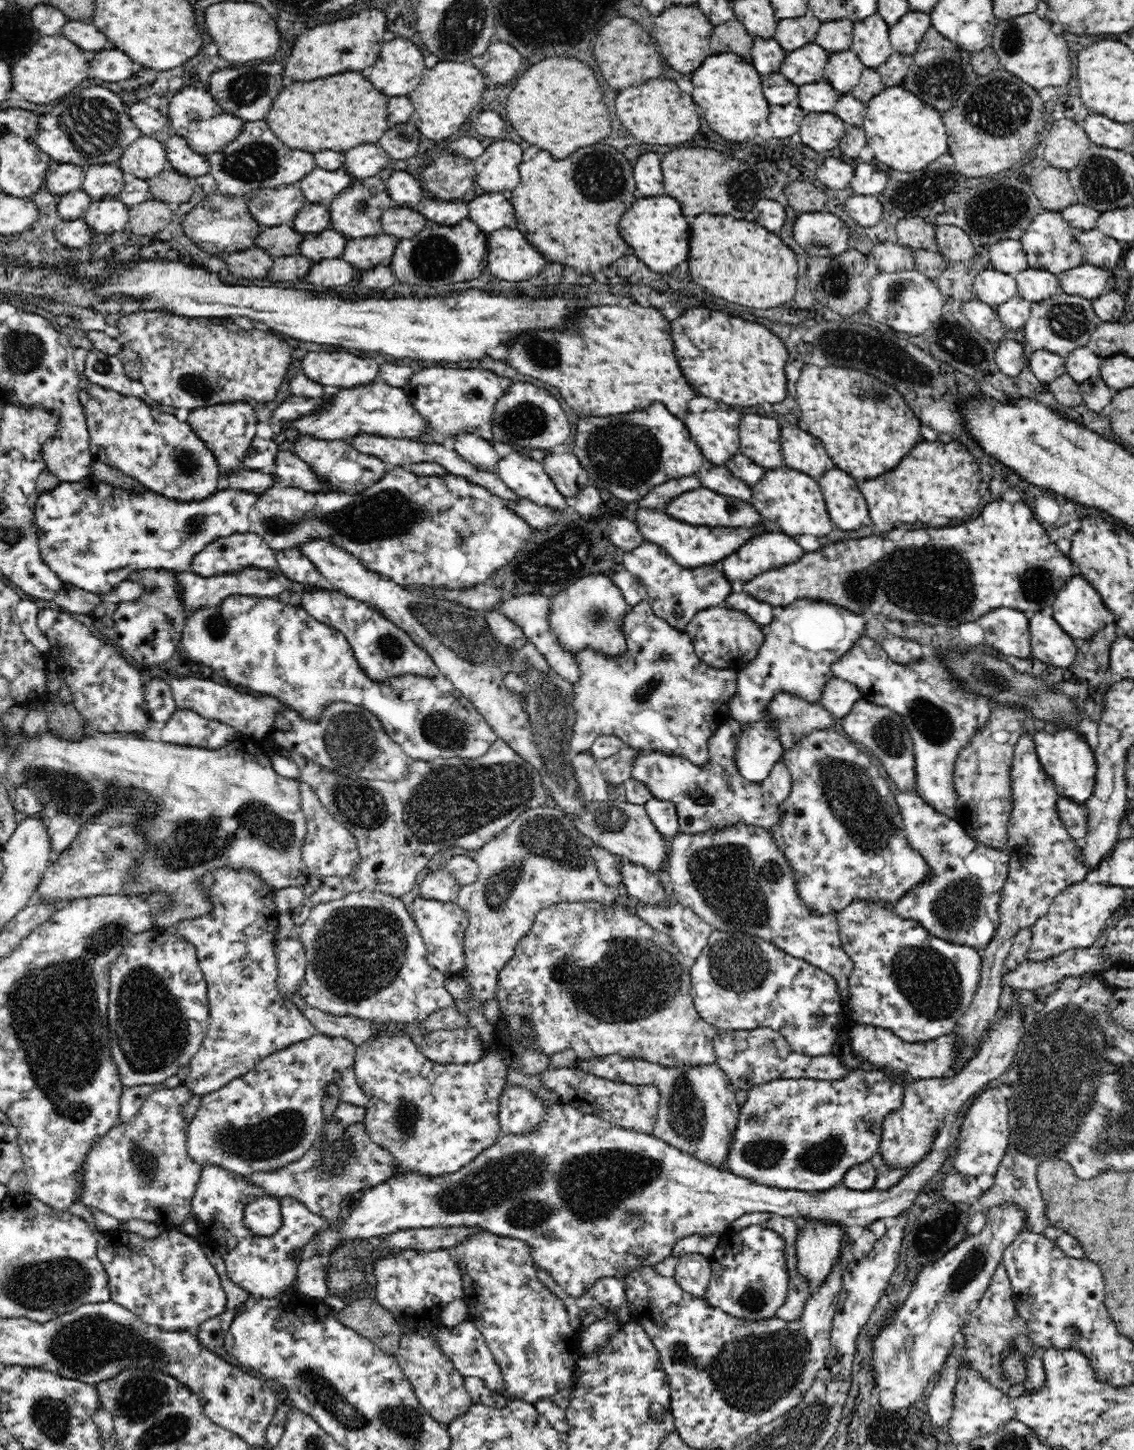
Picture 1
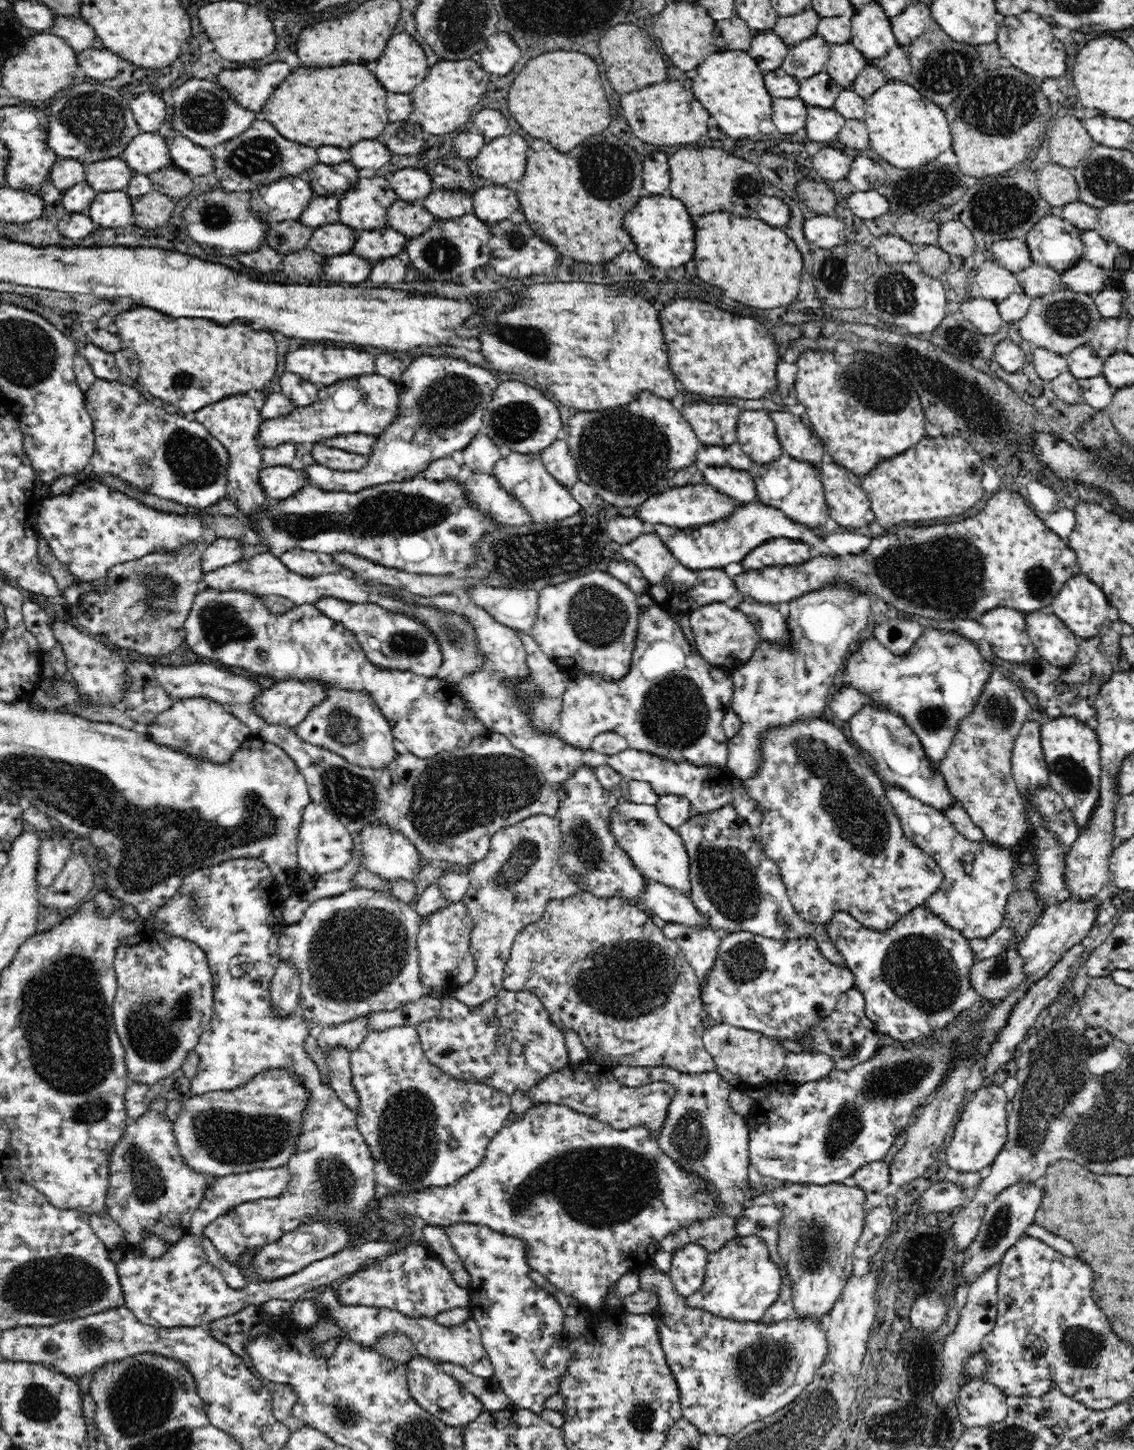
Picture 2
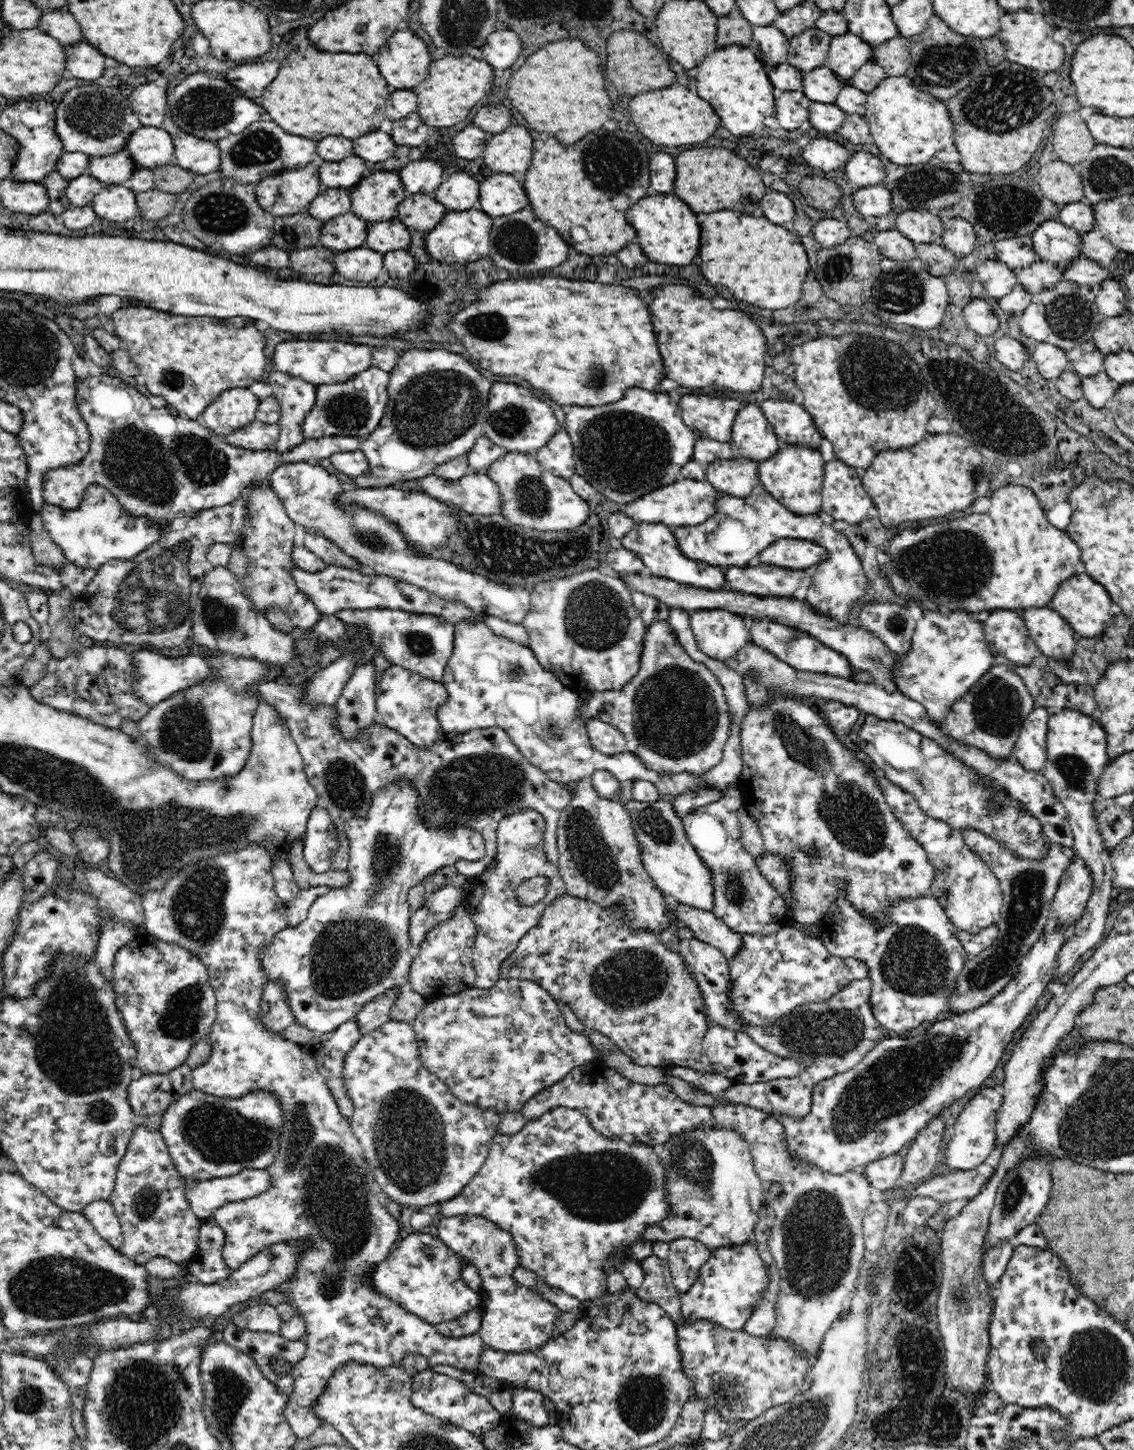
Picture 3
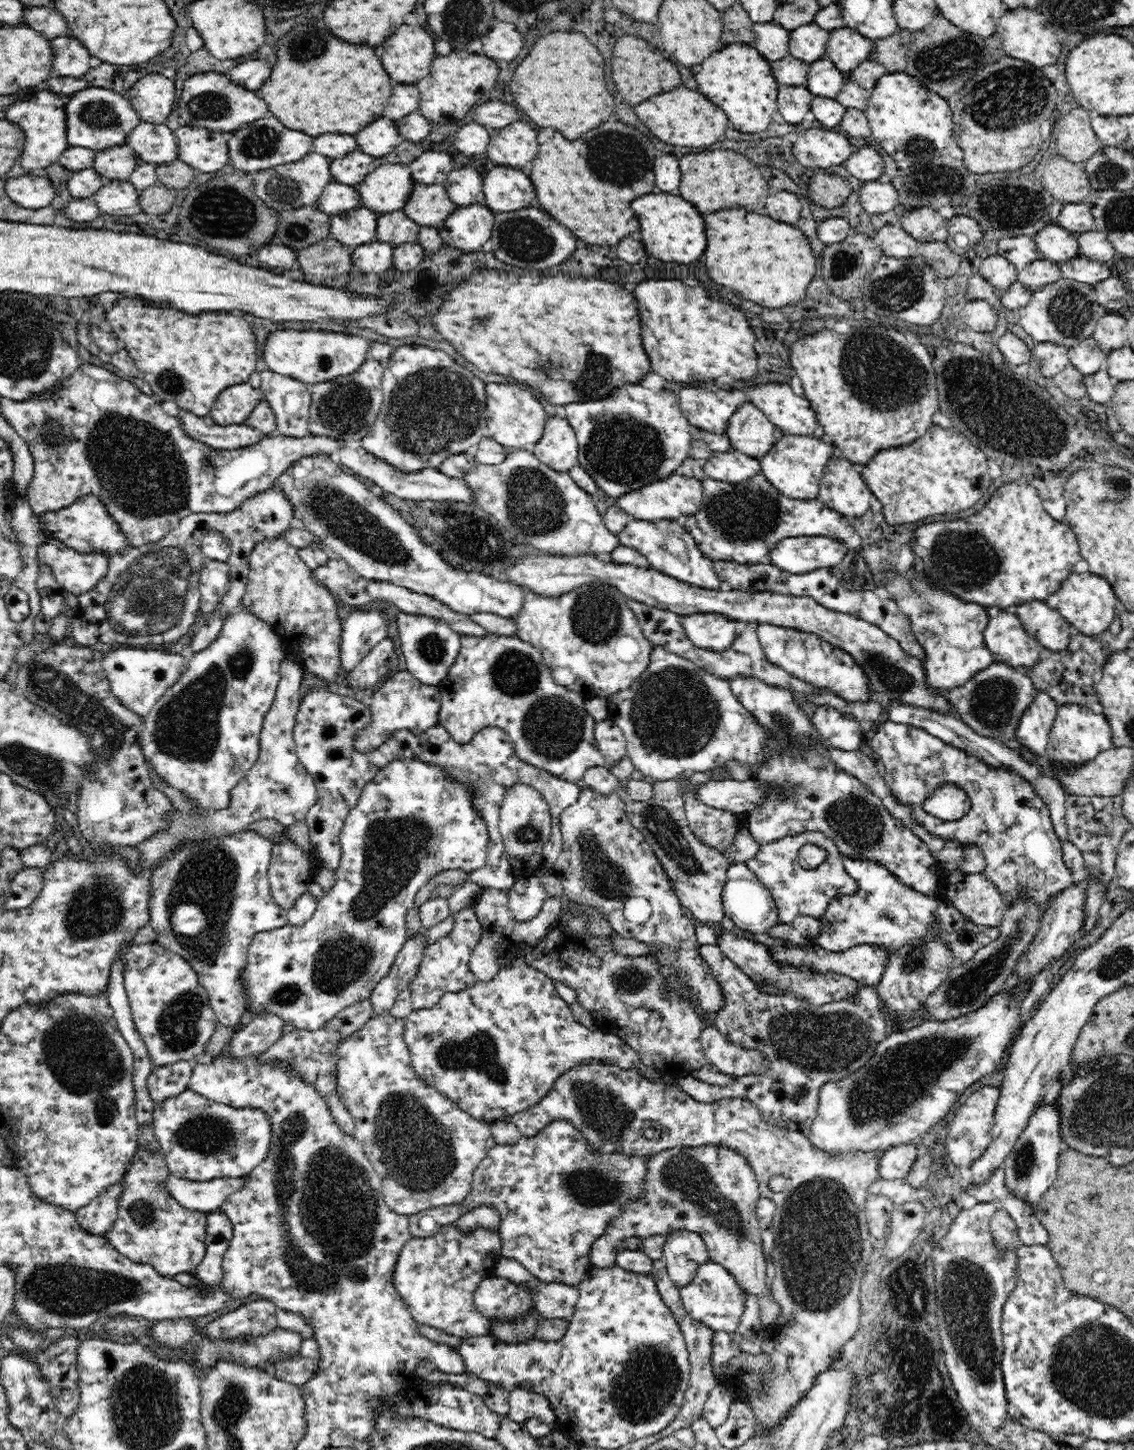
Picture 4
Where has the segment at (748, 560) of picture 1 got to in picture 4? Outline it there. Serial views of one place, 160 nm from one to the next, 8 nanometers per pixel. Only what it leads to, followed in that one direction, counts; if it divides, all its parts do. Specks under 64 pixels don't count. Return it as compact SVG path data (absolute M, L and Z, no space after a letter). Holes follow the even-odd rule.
M824 535L783 538L768 554L771 564L792 574L829 568L842 562L846 546Z

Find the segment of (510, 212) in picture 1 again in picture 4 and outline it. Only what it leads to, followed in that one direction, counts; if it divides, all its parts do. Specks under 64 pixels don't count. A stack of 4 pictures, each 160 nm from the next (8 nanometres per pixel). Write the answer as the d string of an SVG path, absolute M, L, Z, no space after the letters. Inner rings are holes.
M497 165L483 178L484 204L495 213L528 208L535 204L536 191L527 169Z

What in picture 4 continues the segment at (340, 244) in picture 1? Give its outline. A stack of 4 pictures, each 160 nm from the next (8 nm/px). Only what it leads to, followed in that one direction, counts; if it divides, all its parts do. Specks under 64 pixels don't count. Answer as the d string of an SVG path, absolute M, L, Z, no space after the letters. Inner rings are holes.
M362 206L332 215L329 238L336 239L347 247L374 242L377 218L376 212Z

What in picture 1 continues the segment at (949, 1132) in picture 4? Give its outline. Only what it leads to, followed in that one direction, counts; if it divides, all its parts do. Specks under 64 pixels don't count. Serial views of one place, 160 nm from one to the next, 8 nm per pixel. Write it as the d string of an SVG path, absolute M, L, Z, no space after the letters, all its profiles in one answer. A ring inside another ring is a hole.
M998 1087L980 1093L970 1106L962 1128L966 1130L966 1138L959 1144L954 1166L958 1173L980 1176L992 1174L998 1170L1003 1156L1009 1146L1009 1106L1006 1097L1003 1097Z

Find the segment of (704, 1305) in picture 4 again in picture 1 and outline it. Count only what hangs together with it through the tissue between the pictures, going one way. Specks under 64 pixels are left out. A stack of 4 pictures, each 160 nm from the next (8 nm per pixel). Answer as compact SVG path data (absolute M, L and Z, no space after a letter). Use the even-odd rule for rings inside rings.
M758 1225L740 1230L729 1228L718 1238L714 1254L709 1258L713 1276L704 1294L710 1306L748 1321L776 1317L789 1289L784 1239L773 1230Z

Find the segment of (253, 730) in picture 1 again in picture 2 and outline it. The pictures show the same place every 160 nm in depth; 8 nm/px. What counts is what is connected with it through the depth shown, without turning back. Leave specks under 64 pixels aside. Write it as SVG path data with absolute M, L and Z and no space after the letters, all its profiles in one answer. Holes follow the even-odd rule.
M290 679L274 682L271 687L262 690L257 698L254 698L254 712L264 721L274 725L296 726L318 702L326 698L326 692L330 688L322 685L318 681L300 681L300 679Z

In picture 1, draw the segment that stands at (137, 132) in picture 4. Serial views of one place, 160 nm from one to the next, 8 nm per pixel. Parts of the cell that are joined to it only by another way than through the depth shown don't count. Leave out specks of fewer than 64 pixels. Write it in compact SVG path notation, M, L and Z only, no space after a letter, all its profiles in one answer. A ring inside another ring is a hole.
M138 137L124 149L118 165L123 173L130 173L147 182L168 168L166 150L154 137Z

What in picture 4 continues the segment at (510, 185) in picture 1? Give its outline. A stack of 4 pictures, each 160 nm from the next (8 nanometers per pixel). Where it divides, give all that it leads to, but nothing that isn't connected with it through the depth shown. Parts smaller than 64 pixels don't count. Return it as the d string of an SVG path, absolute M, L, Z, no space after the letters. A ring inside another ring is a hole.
M512 122L498 130L487 146L487 156L503 167L526 170L538 152L536 132L524 122Z

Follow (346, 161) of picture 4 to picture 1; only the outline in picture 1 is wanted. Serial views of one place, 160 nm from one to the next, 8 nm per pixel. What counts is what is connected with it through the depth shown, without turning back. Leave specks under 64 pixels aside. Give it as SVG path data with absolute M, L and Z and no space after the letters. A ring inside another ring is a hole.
M315 165L310 174L307 174L296 186L304 193L306 202L328 204L345 188L348 188L352 181L353 179L343 167L329 171Z

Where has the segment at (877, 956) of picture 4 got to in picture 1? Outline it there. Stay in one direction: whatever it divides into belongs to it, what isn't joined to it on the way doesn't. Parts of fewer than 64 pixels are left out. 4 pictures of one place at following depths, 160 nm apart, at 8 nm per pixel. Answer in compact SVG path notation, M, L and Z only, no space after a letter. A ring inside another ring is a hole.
M713 929L704 950L694 958L690 973L694 1008L704 1022L709 1022L718 1031L770 1028L778 1031L798 1054L815 1057L834 1054L833 1046L840 1033L838 1020L845 1008L838 998L835 980L820 967L794 957L760 937L741 931Z

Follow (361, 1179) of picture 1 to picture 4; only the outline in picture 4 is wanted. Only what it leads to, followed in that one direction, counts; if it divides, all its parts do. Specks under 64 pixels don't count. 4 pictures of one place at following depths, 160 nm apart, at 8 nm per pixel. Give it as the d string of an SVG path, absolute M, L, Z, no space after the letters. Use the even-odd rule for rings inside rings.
M170 1174L165 1180L165 1190L184 1208L203 1214L220 1210L226 1199L236 1194L248 1181L249 1175L196 1182Z

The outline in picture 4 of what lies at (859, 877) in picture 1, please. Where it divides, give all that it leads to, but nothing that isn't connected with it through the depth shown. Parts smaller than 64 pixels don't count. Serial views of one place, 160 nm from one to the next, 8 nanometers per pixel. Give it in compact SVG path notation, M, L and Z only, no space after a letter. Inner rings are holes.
M734 677L728 681L734 696L754 715L762 730L765 730L765 742L769 742L769 746L781 746L781 749L770 749L769 757L758 762L758 768L751 772L750 779L758 781L760 789L764 791L764 802L758 804L754 810L748 811L746 816L746 824L756 841L762 846L778 842L778 839L788 835L797 835L806 831L821 832L833 840L843 858L876 862L897 876L899 882L911 890L928 897L937 897L940 887L937 870L934 867L935 859L927 845L908 827L900 824L899 820L889 813L883 799L872 793L866 784L840 770L829 760L827 740L815 729L792 692L774 685L766 685L766 682L754 677Z

